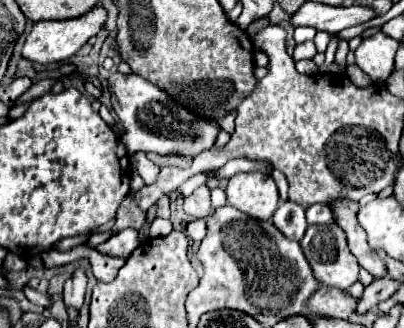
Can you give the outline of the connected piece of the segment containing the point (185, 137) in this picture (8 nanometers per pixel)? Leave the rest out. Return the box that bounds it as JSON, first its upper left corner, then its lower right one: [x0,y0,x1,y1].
[108,72,218,158]

